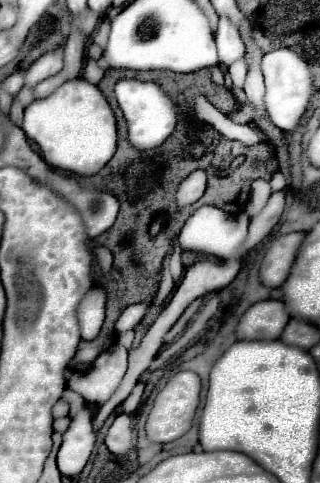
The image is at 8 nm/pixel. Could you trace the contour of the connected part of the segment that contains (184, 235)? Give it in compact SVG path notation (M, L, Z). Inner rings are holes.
M200 206L184 224L182 232L178 234L182 250L194 250L202 254L212 254L218 258L232 258L240 252L248 234L248 214L240 212L240 218L228 216L224 210L216 206Z

